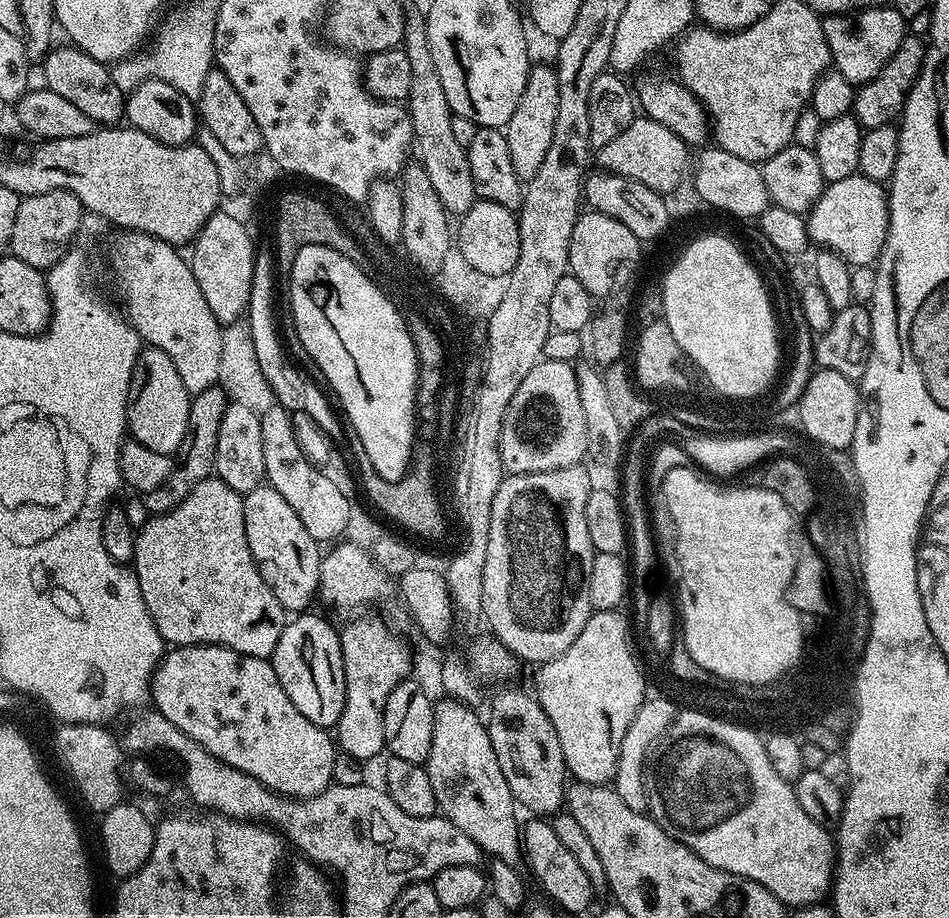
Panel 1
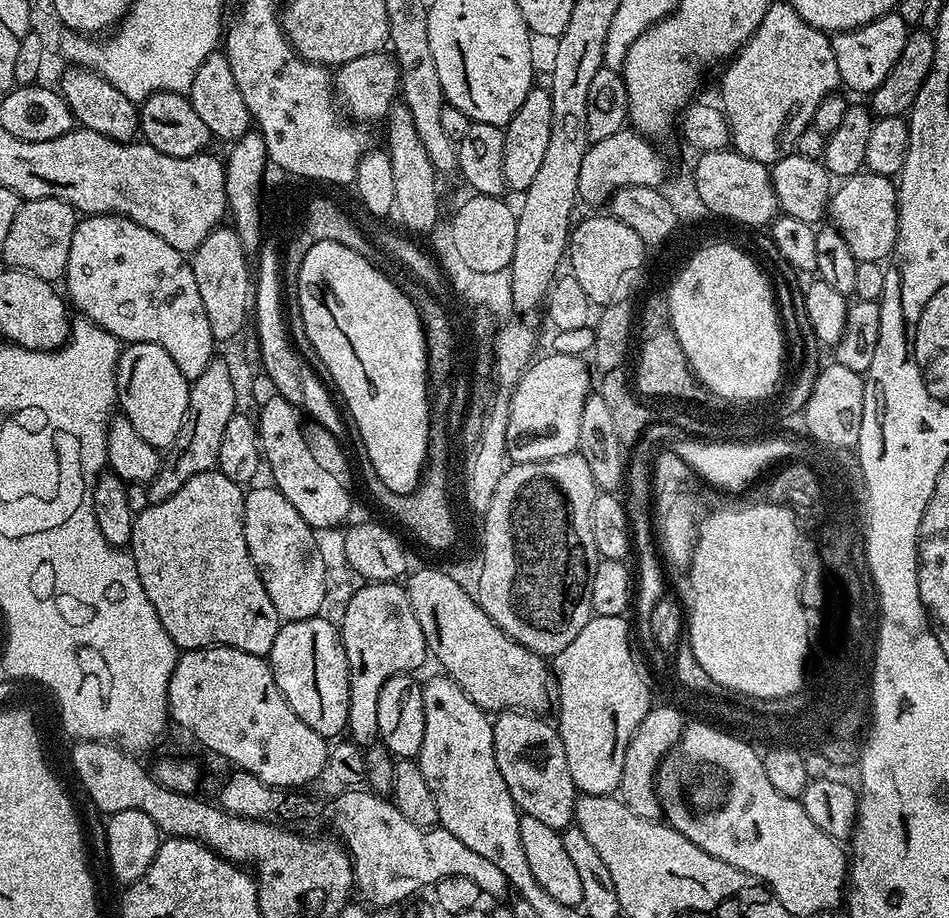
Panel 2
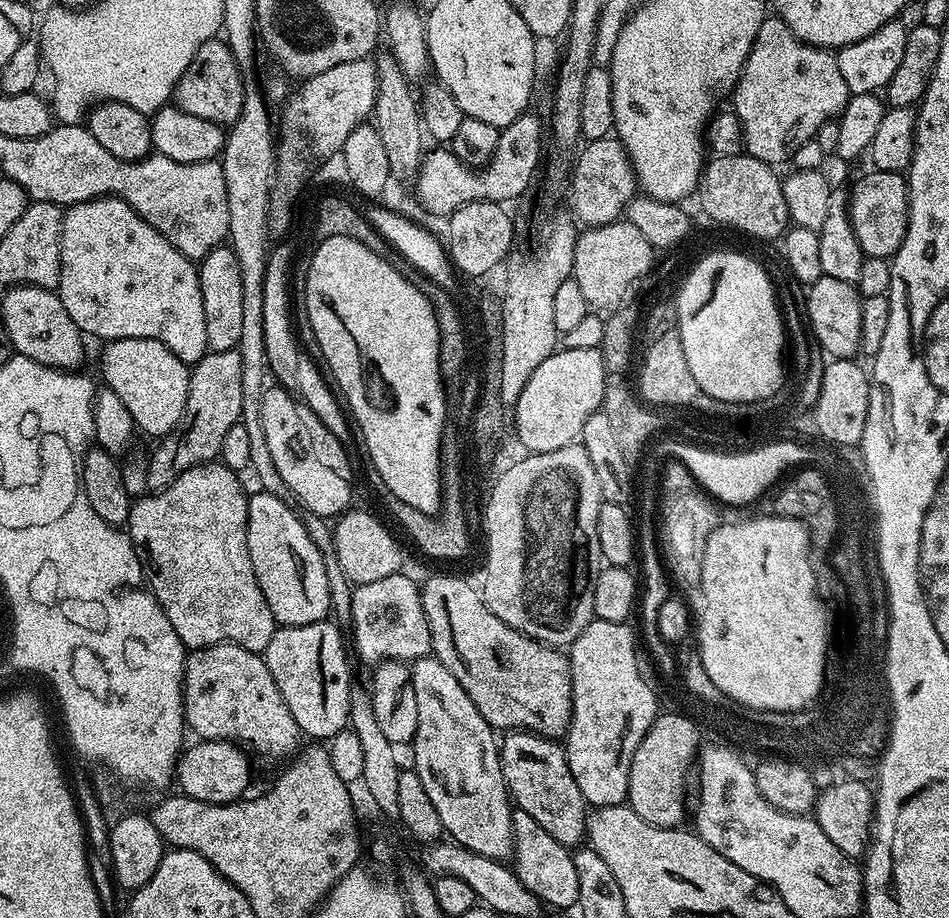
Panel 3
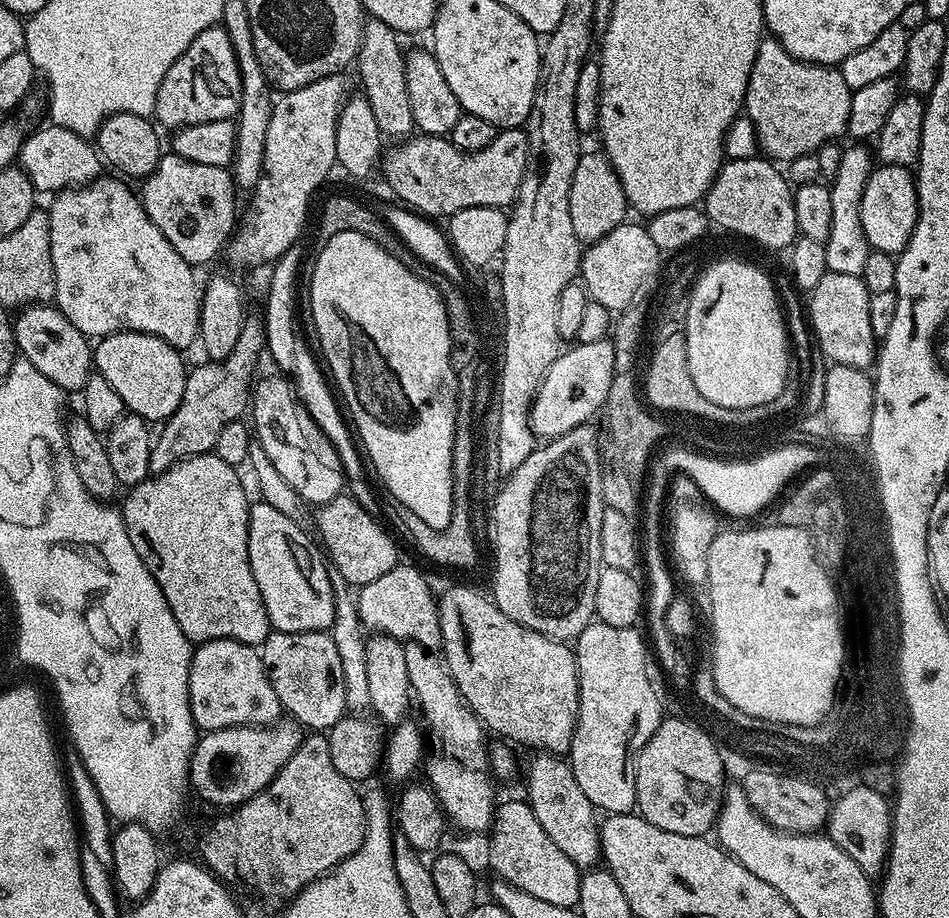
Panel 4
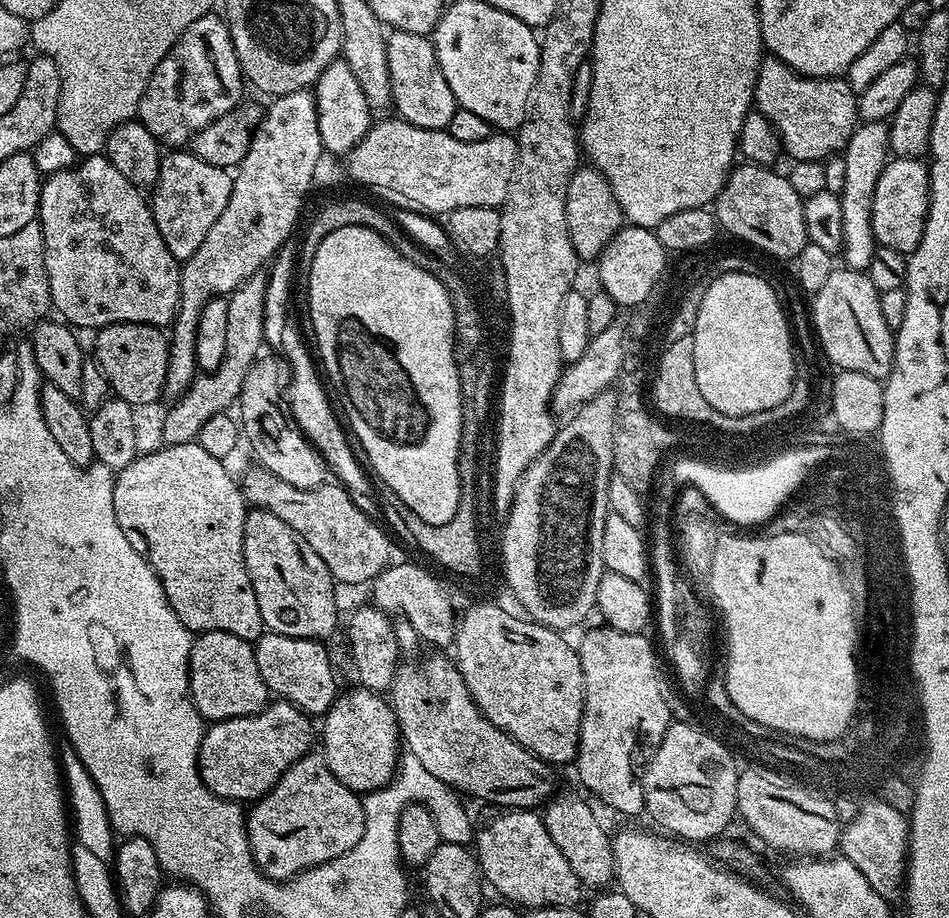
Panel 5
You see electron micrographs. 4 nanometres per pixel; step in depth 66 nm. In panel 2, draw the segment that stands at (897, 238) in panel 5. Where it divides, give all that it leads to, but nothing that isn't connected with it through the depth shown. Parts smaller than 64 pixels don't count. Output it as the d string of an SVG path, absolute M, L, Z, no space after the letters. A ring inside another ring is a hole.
M867 170L843 177L830 197L830 220L846 238L846 246L859 262L887 261L893 255L898 238L898 184L891 176L874 174Z

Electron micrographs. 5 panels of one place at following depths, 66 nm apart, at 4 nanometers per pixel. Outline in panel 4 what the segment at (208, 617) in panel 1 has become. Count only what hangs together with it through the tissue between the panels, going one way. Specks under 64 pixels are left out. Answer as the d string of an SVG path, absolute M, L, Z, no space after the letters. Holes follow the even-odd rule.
M214 454L189 456L165 472L149 475L138 486L127 489L122 507L126 534L138 550L138 558L150 570L160 593L166 598L182 634L193 642L237 640L253 646L263 645L270 631L266 606L254 582L248 553L248 510L250 499L235 467Z

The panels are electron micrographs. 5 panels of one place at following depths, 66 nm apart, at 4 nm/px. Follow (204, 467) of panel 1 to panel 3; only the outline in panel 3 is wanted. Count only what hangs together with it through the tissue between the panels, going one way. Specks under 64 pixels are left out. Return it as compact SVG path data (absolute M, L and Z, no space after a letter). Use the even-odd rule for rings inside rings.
M209 351L203 360L191 365L188 377L188 397L179 424L159 441L160 444L152 452L152 457L146 460L148 469L149 489L159 490L170 486L186 470L199 464L213 463L222 450L222 438L226 438L230 426L241 423L242 414L242 358L238 351L218 352Z

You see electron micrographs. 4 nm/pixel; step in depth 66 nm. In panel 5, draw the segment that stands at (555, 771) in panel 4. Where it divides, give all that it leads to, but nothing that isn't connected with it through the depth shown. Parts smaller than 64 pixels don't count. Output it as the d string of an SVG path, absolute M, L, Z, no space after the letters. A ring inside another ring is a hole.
M572 792L553 795L543 805L542 819L547 828L547 833L554 844L561 851L562 856L570 865L581 885L593 888L607 887L614 878L613 874L613 848L612 839L602 826L596 812L580 796Z

